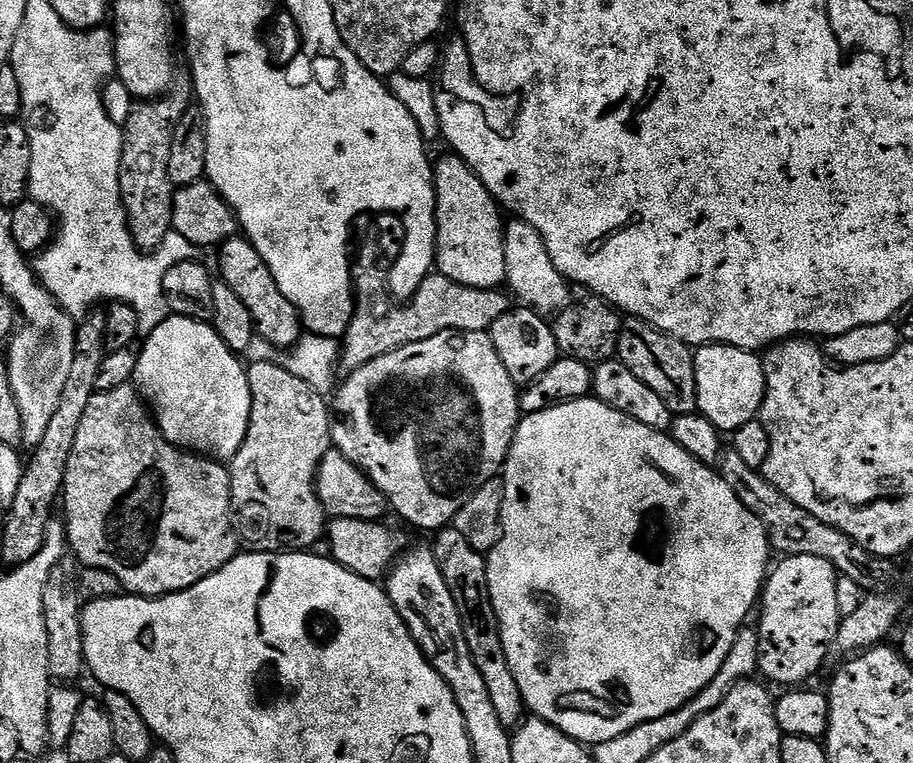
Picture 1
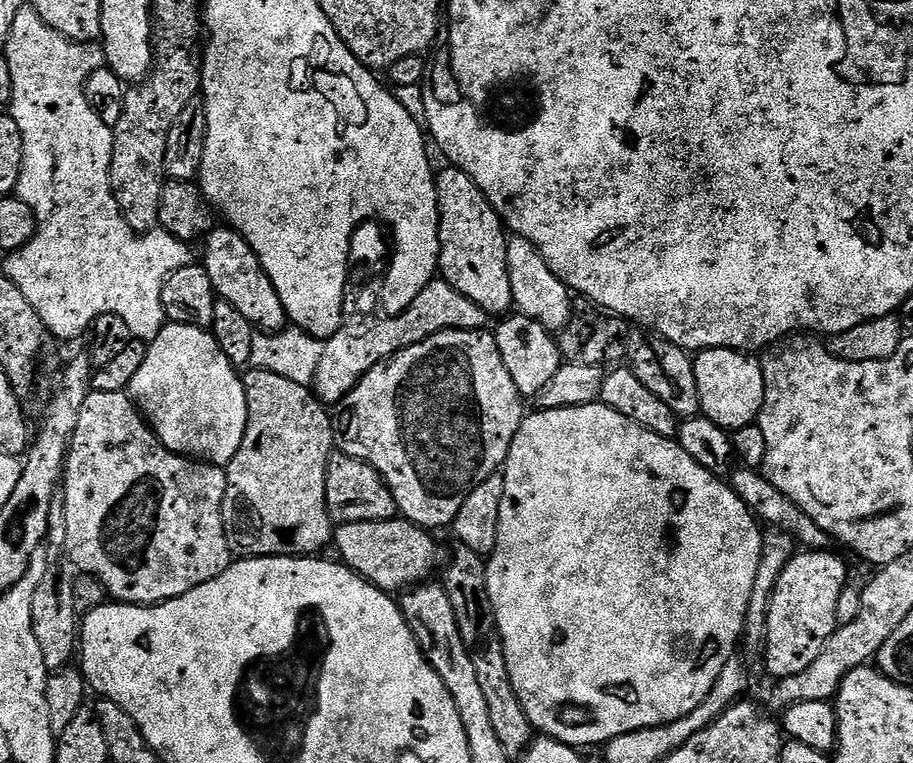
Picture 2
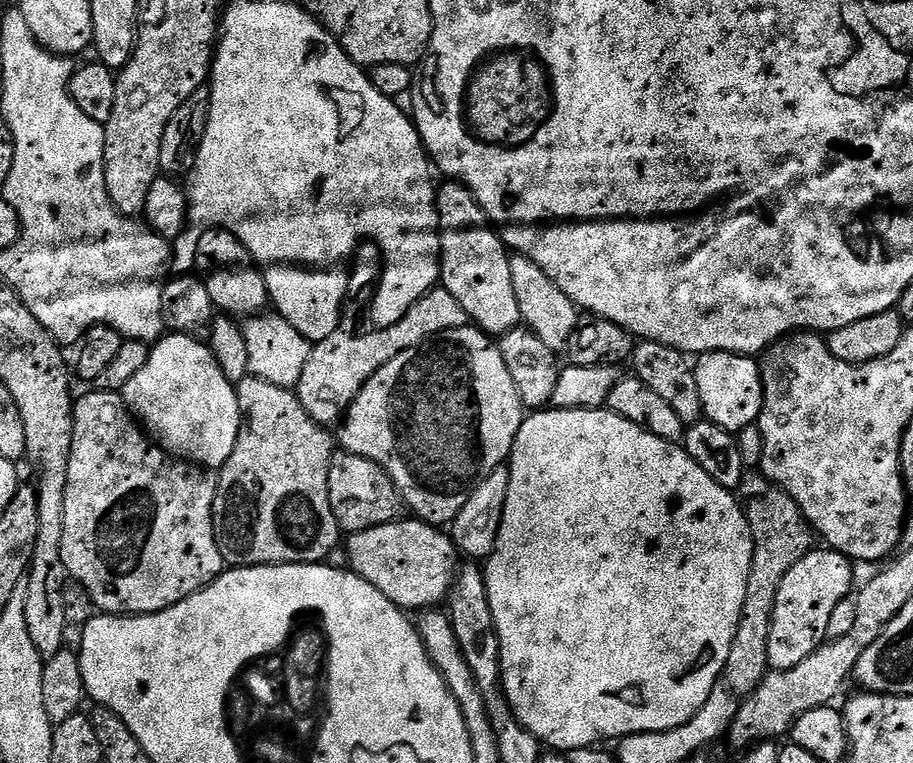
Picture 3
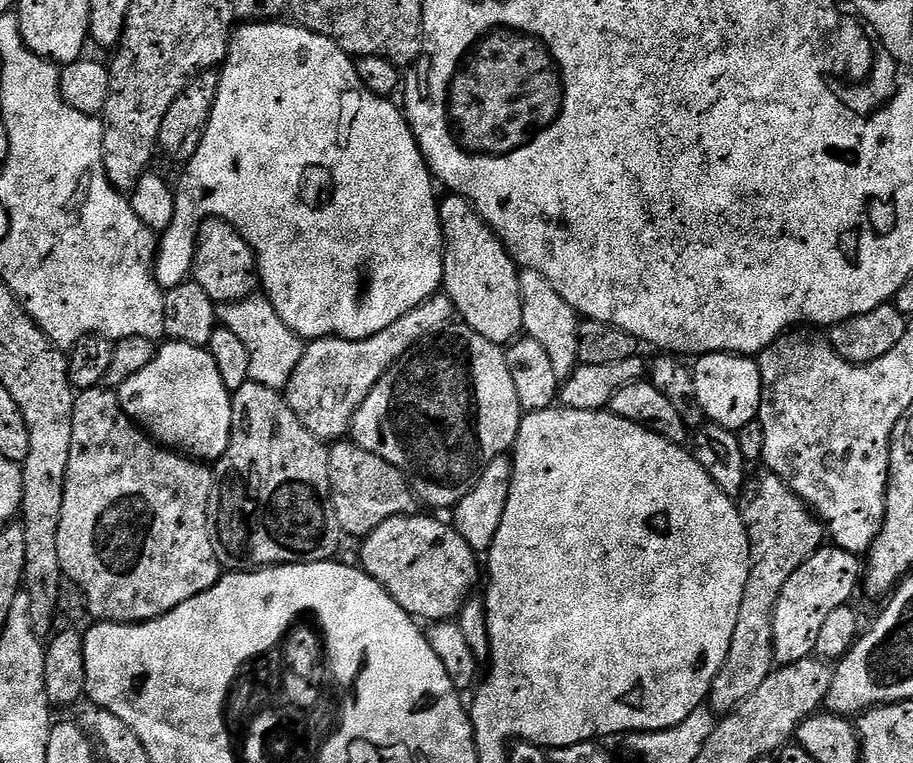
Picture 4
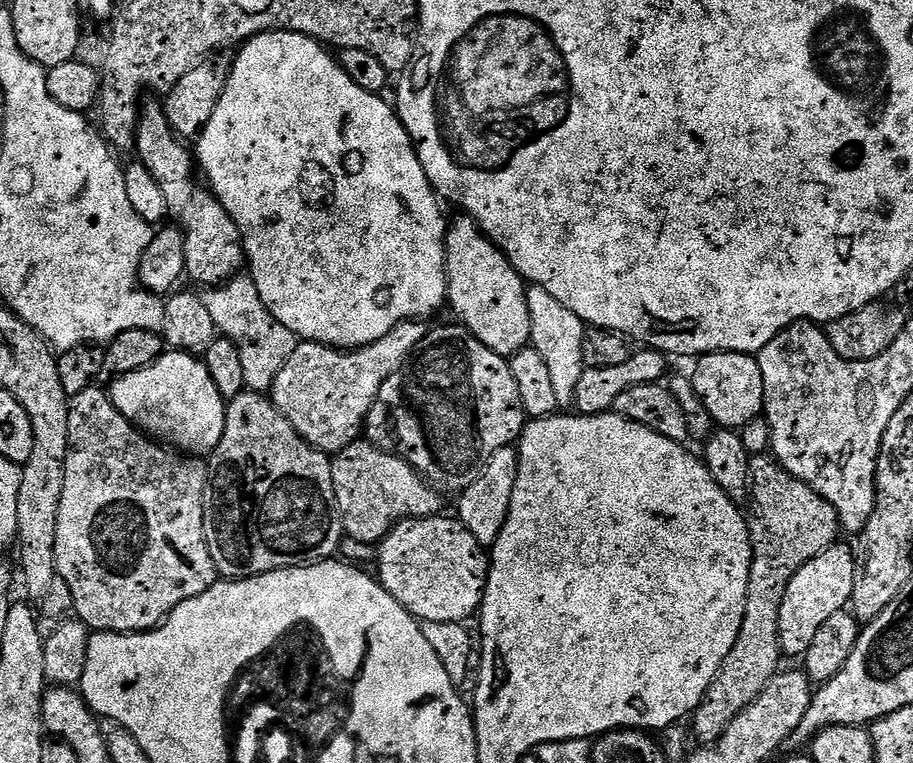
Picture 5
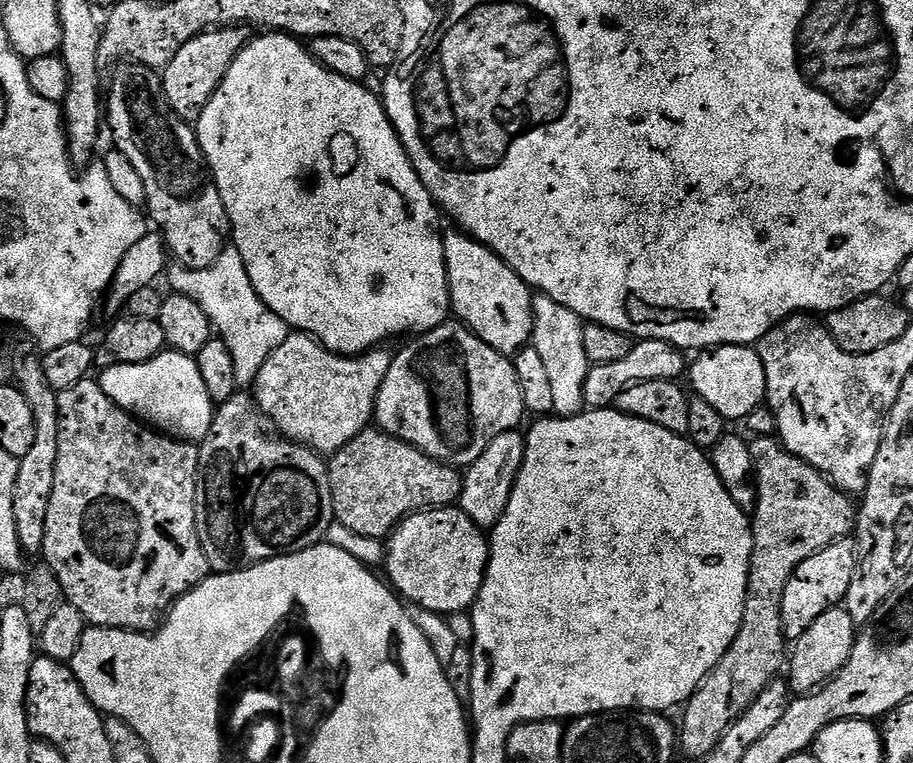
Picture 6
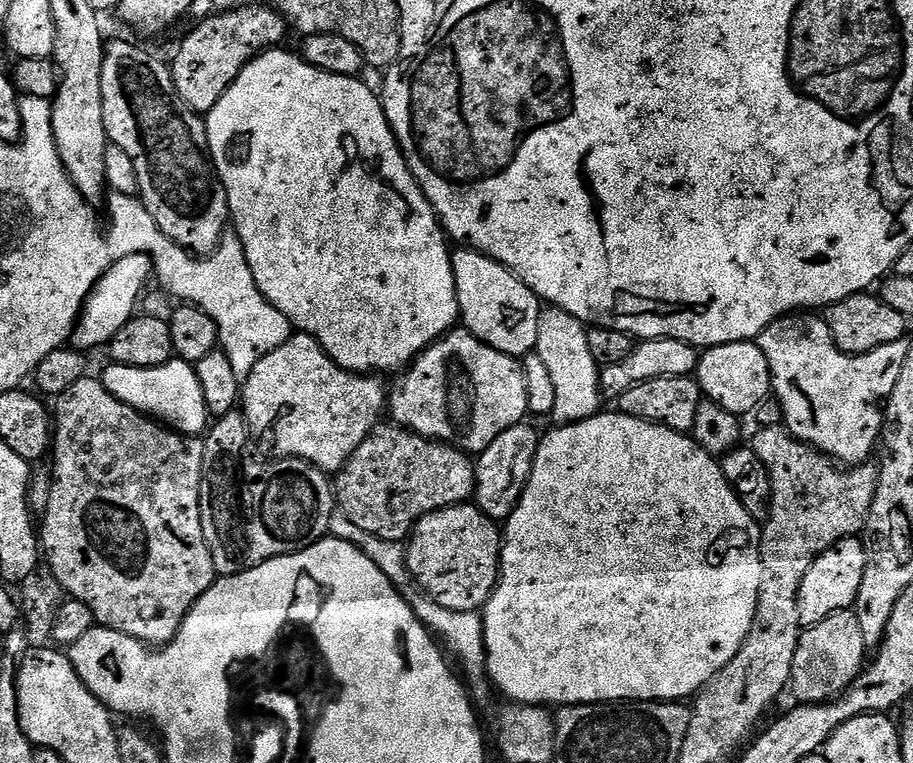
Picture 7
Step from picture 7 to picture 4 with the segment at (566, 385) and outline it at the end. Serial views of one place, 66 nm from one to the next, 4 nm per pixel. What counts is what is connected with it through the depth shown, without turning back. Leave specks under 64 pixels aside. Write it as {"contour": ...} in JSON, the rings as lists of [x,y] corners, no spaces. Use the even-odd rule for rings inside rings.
{"contour":[[[526,268],[521,271],[520,289],[527,339],[539,342],[544,347],[546,355],[550,357],[550,363],[554,365],[554,374],[563,382],[580,364],[581,317],[569,306],[566,298],[562,298],[562,294],[558,294],[558,290],[554,290],[554,286],[550,286],[550,282],[534,270]]]}

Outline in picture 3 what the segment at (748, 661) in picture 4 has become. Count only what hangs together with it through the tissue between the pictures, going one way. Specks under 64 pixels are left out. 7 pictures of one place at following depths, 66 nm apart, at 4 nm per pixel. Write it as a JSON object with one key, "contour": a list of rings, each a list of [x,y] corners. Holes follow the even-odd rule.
{"contour":[[[771,491],[746,504],[748,525],[754,538],[754,562],[750,570],[750,582],[746,586],[746,606],[742,606],[742,618],[738,622],[738,634],[734,634],[734,646],[730,646],[730,658],[726,662],[722,677],[723,683],[728,684],[730,690],[734,690],[742,698],[751,696],[770,671],[768,667],[768,643],[770,642],[774,602],[778,598],[778,586],[782,586],[782,578],[786,578],[786,574],[790,574],[790,570],[794,570],[794,566],[798,566],[800,559],[808,552],[813,551],[814,548],[814,543],[812,544],[814,533],[804,515],[800,513],[800,507],[784,492]]]}

